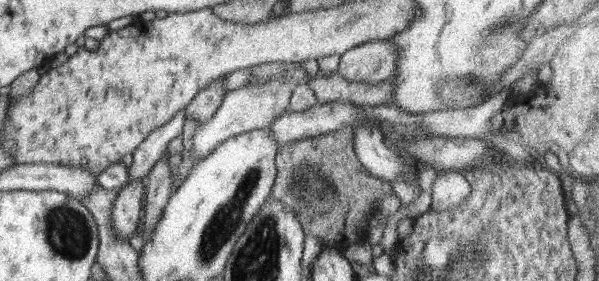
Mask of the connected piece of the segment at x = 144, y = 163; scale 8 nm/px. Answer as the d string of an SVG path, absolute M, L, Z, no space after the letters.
M185 109L179 111L167 124L155 129L134 150L133 163L128 168L129 183L141 179L145 180L153 165L164 155L167 143L183 133L185 126Z

